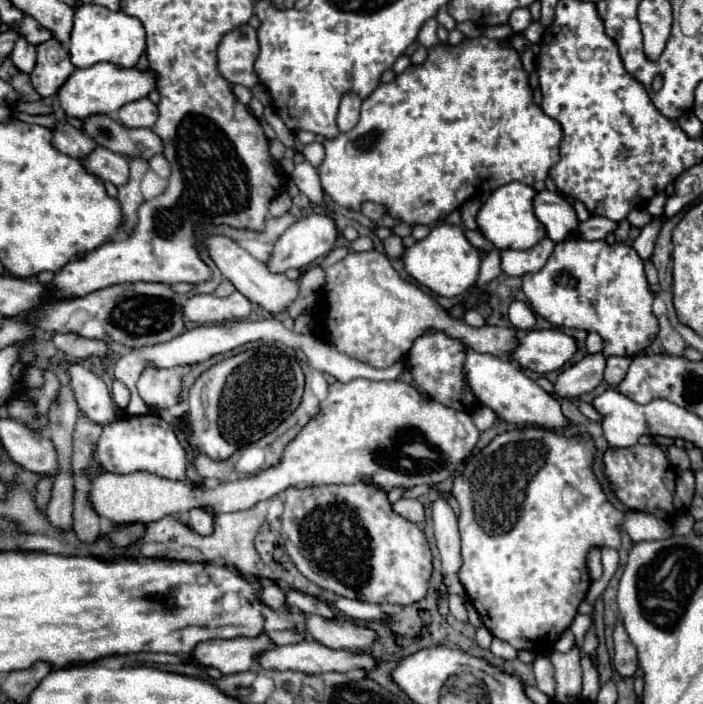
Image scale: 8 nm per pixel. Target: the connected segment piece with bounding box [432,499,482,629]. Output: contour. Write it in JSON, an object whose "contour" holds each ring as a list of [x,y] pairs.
{"contour":[[[436,499],[432,503],[432,521],[434,521],[434,535],[436,535],[436,545],[440,551],[442,559],[442,581],[448,589],[448,593],[460,595],[466,611],[468,611],[468,623],[472,627],[482,627],[480,615],[470,603],[464,585],[458,579],[458,571],[462,567],[462,557],[460,557],[460,535],[458,535],[458,525],[456,525],[456,515],[452,507],[448,505],[446,499]]]}

